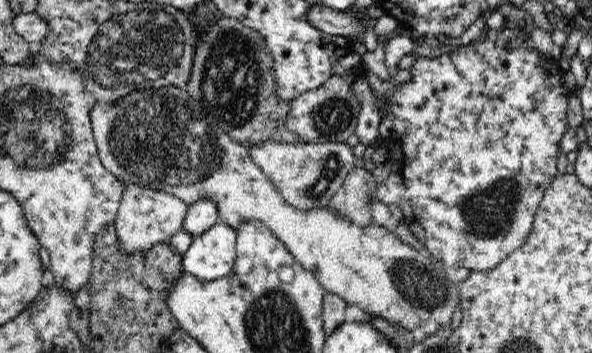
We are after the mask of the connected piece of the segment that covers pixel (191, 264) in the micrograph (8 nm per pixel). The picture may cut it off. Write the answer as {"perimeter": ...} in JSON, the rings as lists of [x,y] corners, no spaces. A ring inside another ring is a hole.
{"perimeter":[[[217,222],[203,234],[193,238],[183,255],[184,272],[199,281],[218,281],[229,275],[236,258],[236,230]]]}

